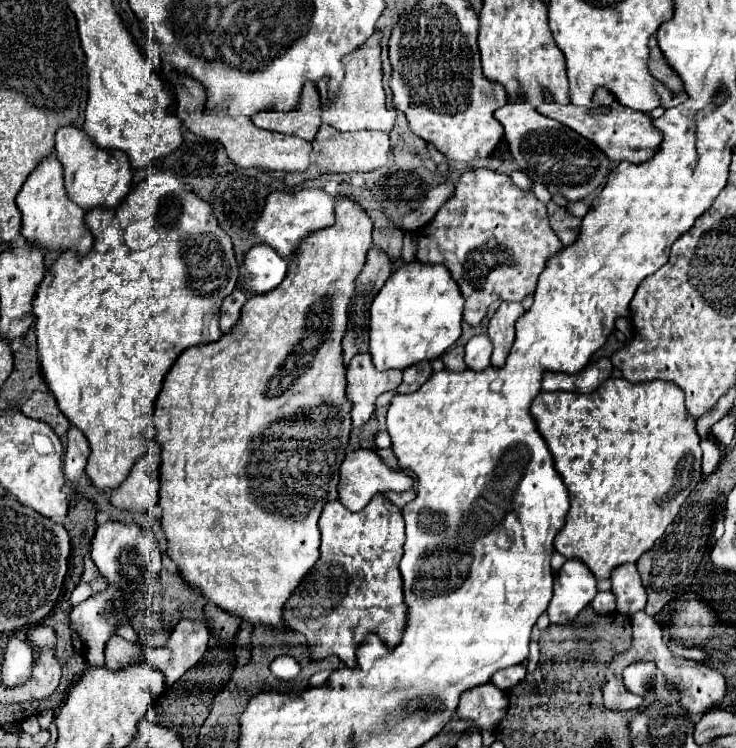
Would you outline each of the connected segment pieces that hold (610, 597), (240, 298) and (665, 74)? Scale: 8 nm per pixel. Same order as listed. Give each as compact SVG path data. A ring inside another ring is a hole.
M598 592L596 598L592 600L592 608L594 608L598 614L612 614L612 612L616 612L614 594L612 594L612 592Z
M234 290L222 302L222 308L220 308L220 330L224 334L230 332L236 326L236 322L240 318L240 308L244 306L244 302L246 302L246 294L242 290Z
M650 36L648 40L648 48L650 48L650 60L648 60L648 70L650 74L660 80L664 86L670 88L672 94L680 94L684 88L682 88L682 80L678 78L678 74L666 64L660 48L658 48L658 42L656 42L656 36Z

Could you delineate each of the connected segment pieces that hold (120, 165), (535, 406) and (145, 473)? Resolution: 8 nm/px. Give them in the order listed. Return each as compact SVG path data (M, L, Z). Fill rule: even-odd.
M70 124L56 132L56 158L64 164L66 190L70 200L74 200L84 210L96 206L116 206L130 192L132 166L126 152L98 148L94 142L90 142L90 136L80 126Z
M610 378L606 380L596 392L592 394L576 394L576 392L540 392L534 402L532 402L532 416L538 424L538 430L542 438L546 440L552 456L554 456L554 466L558 474L562 476L568 492L570 492L570 512L568 512L568 522L560 530L560 534L554 540L556 552L560 552L564 558L578 558L584 562L590 572L596 576L596 580L604 580L612 574L616 566L622 566L626 562L636 562L644 552L648 552L654 542L666 532L668 524L676 518L680 512L682 504L686 502L686 496L696 488L696 484L702 478L702 450L700 450L700 436L696 432L696 418L686 412L684 406L684 392L678 390L676 384L672 382L662 382L662 380L652 380L652 382L640 382L632 384L624 378Z
M146 452L130 470L126 480L112 492L110 502L116 508L126 508L138 514L144 514L158 502L158 468L160 458L152 452Z

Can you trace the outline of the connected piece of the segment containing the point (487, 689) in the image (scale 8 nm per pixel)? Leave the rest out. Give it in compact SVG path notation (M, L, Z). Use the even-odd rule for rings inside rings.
M492 682L472 688L460 696L460 704L456 710L458 718L472 720L474 726L494 728L508 712L506 692L496 688Z

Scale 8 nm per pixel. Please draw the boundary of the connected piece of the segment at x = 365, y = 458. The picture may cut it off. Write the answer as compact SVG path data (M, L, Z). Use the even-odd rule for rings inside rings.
M354 450L348 452L342 466L340 466L340 482L338 482L338 500L350 510L358 512L362 510L374 494L384 492L384 490L408 490L412 486L412 478L404 474L402 470L392 470L388 468L380 456L374 450Z

